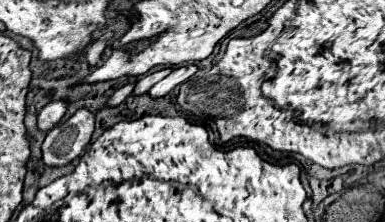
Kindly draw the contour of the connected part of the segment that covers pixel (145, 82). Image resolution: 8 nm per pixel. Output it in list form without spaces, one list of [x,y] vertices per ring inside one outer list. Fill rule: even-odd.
[[[159,69],[159,71],[151,71],[149,75],[143,75],[133,89],[133,95],[145,95],[157,81],[161,81],[163,77],[167,77],[171,73],[171,69]]]

